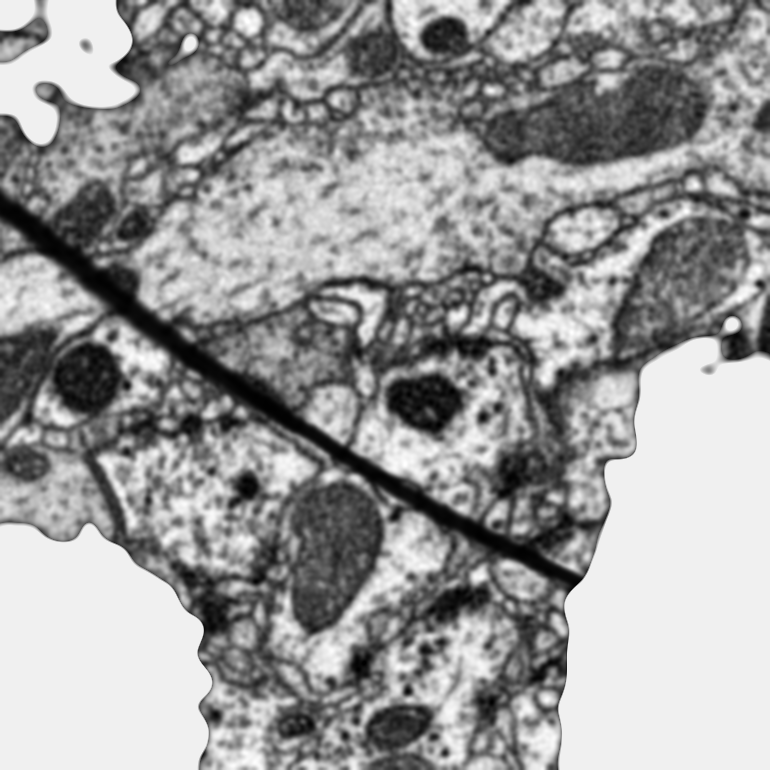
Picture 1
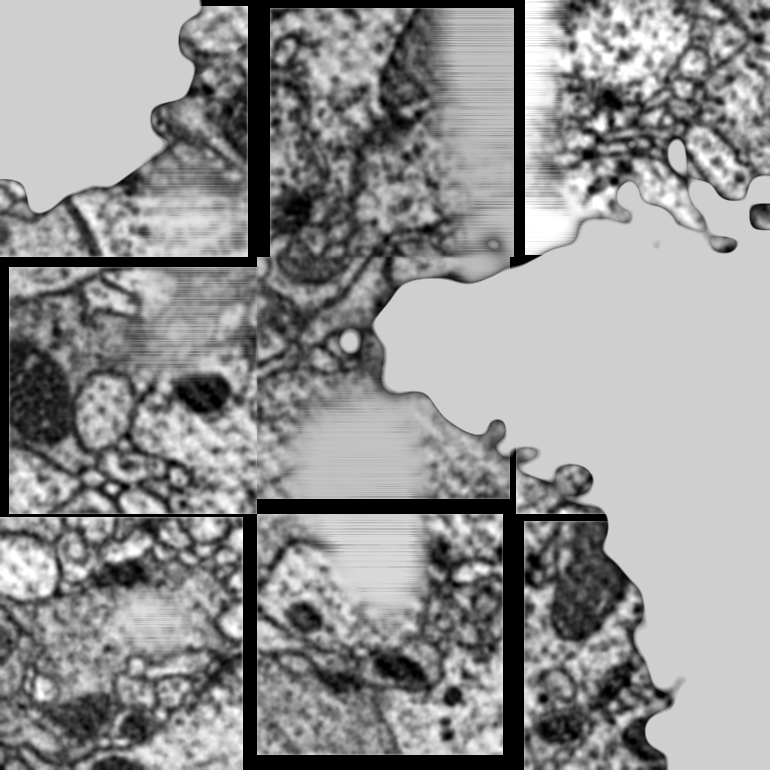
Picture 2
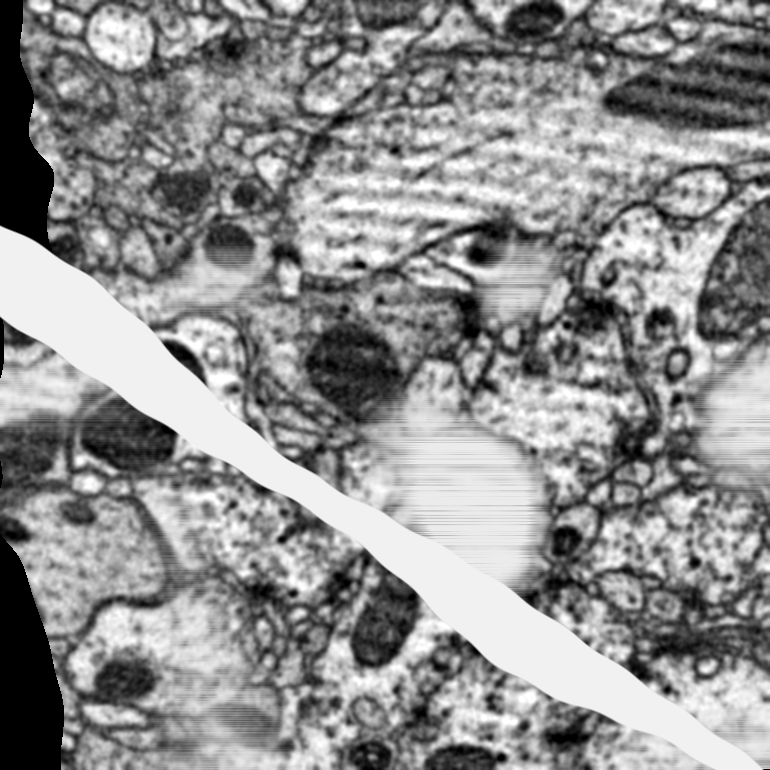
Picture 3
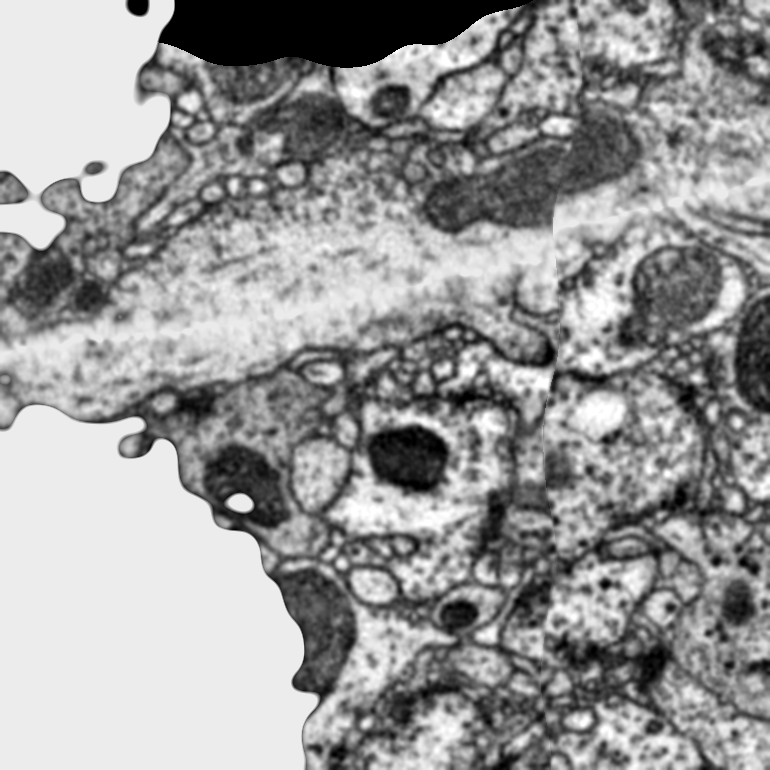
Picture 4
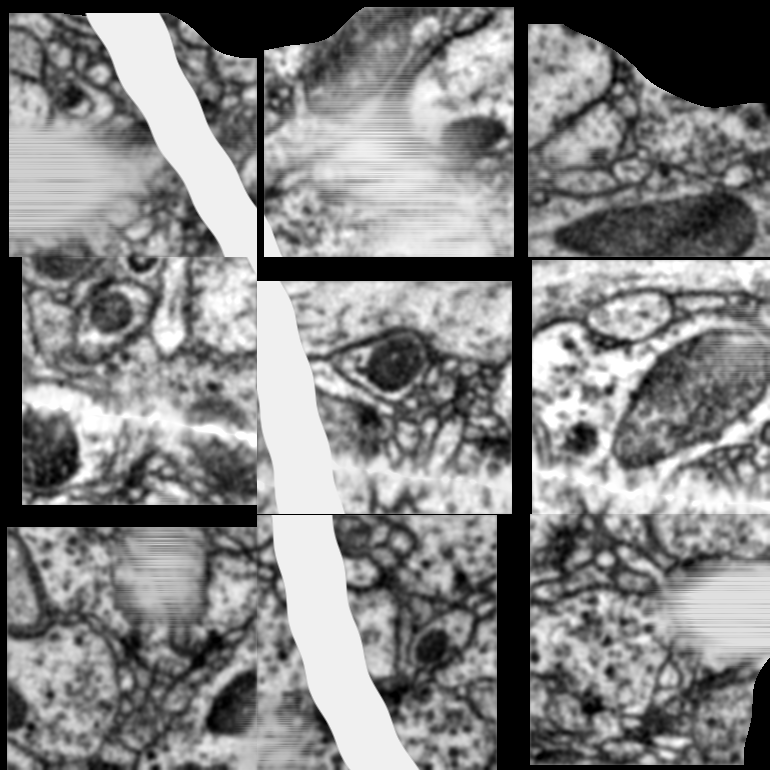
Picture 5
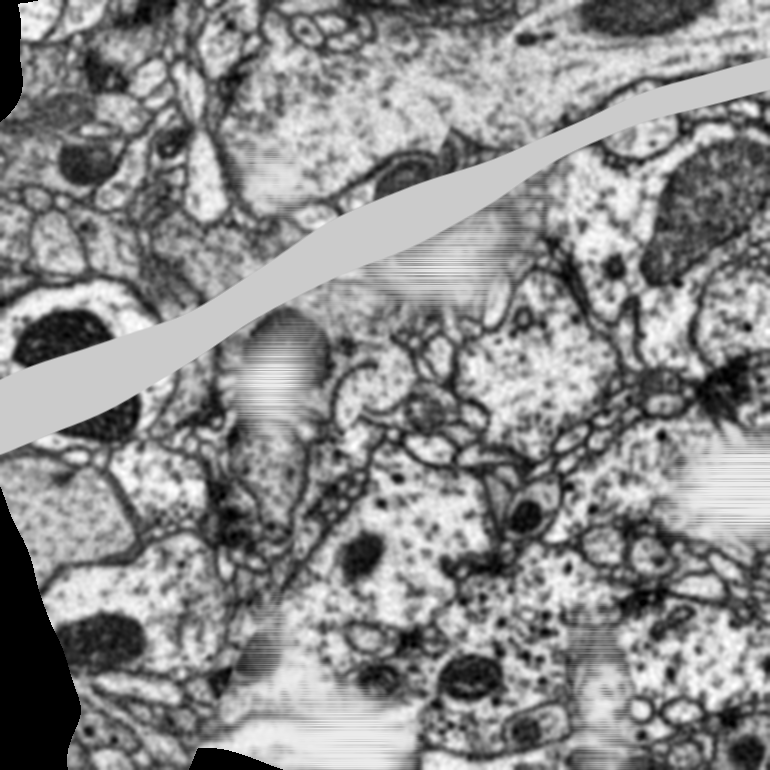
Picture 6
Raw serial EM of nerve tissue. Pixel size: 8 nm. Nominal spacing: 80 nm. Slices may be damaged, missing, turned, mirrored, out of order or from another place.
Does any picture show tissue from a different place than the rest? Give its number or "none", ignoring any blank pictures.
none

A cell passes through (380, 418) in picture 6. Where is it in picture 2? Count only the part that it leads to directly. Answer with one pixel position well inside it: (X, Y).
(130, 468)

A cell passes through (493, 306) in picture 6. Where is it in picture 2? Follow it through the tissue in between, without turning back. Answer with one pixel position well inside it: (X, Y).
(230, 319)

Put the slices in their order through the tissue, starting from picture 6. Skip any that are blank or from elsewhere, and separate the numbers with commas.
6, 5, 3, 2, 1, 4

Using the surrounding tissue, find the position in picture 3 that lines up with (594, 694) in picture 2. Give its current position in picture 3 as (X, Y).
(398, 724)

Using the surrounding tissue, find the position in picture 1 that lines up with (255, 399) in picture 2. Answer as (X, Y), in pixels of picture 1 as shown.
(479, 406)

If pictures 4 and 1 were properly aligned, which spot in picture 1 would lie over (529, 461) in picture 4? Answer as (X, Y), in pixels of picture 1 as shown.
(547, 405)

